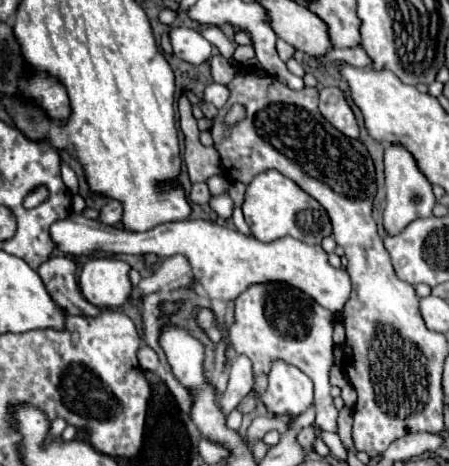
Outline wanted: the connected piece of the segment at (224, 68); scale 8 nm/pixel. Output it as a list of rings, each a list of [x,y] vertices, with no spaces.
[[[221,54],[211,56],[209,66],[211,66],[211,78],[217,84],[229,84],[233,74],[237,72],[237,66],[231,60],[225,60]]]

